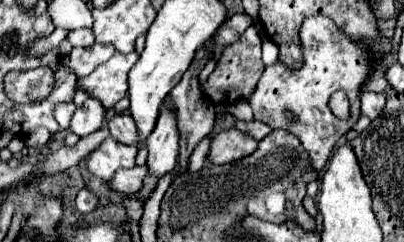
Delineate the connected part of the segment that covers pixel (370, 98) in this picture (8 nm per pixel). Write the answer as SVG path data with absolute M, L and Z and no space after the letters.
M363 93L361 95L361 113L369 119L375 119L385 107L385 95L383 93Z

